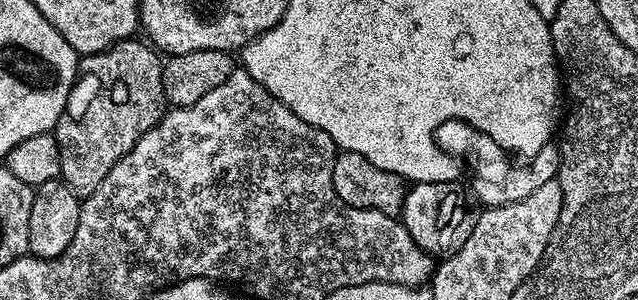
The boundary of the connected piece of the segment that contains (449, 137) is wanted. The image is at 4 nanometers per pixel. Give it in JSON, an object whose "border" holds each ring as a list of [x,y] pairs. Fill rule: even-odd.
{"border":[[[458,118],[442,121],[434,133],[434,138],[442,150],[457,158],[465,158],[472,168],[472,190],[486,208],[502,207],[527,197],[541,185],[553,181],[558,174],[561,151],[557,145],[550,143],[533,158],[524,163],[509,164],[507,151],[504,151],[487,133],[472,128],[466,121]],[[465,157],[465,158],[464,158]],[[524,166],[524,167],[523,167]]]}

